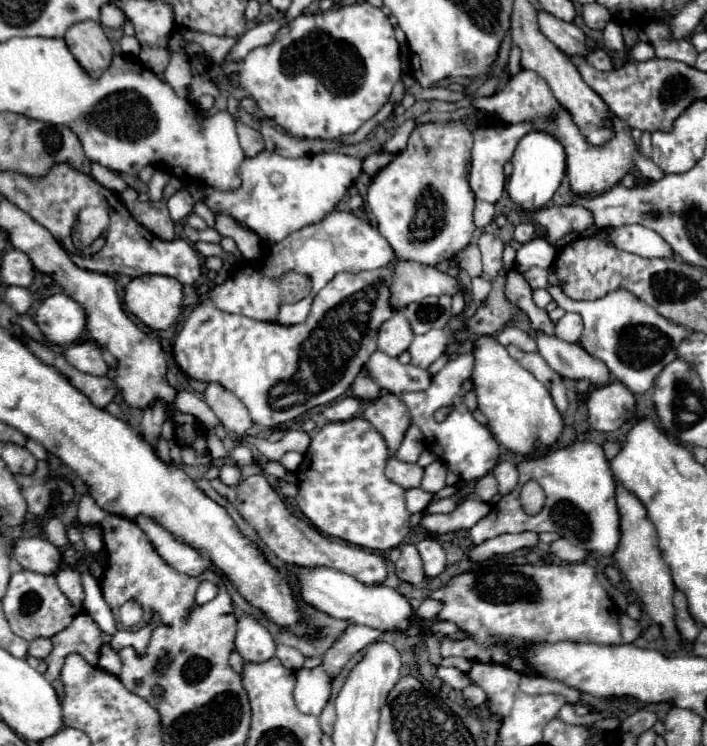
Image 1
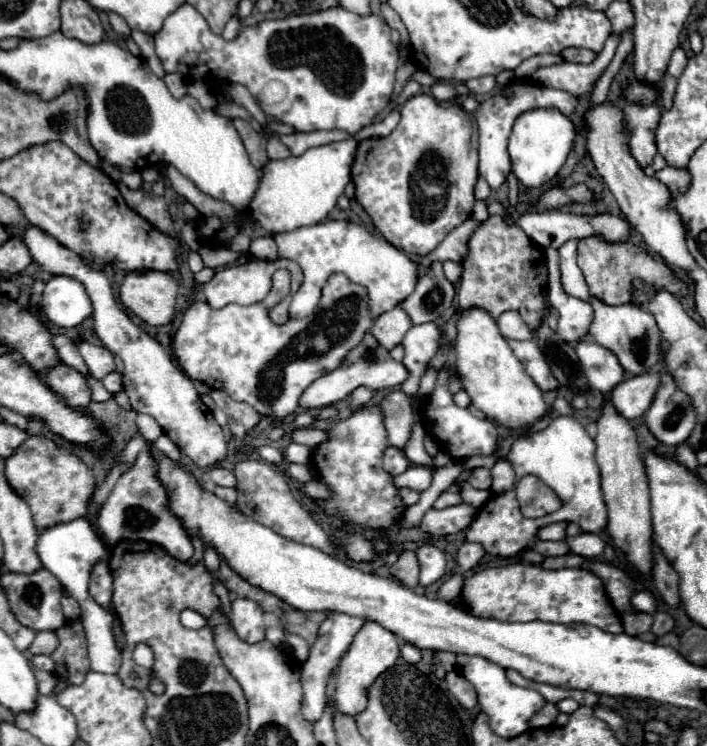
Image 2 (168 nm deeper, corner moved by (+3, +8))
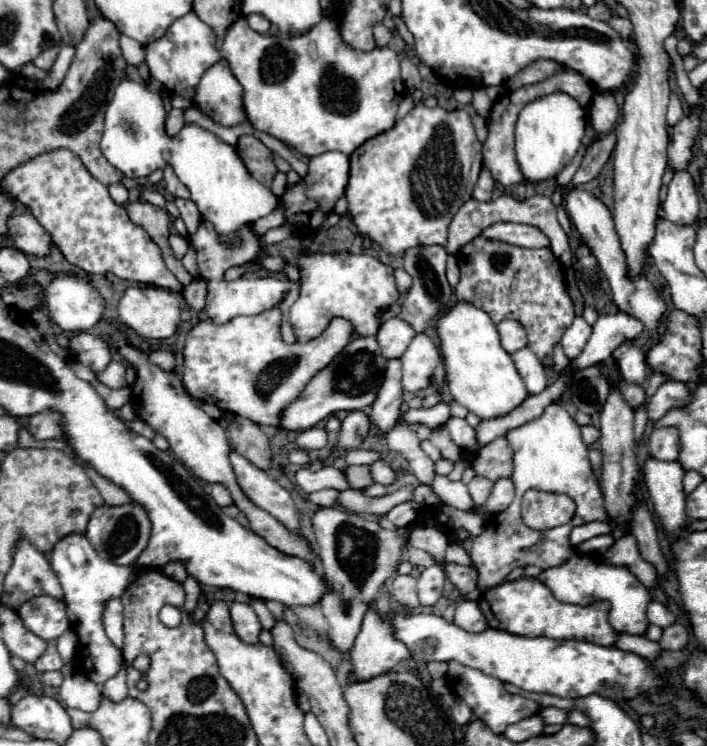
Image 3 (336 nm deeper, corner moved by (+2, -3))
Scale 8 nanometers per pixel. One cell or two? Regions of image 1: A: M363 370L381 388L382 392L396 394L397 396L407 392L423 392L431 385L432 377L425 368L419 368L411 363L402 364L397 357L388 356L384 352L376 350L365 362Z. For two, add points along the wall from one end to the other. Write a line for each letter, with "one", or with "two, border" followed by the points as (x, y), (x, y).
A: one

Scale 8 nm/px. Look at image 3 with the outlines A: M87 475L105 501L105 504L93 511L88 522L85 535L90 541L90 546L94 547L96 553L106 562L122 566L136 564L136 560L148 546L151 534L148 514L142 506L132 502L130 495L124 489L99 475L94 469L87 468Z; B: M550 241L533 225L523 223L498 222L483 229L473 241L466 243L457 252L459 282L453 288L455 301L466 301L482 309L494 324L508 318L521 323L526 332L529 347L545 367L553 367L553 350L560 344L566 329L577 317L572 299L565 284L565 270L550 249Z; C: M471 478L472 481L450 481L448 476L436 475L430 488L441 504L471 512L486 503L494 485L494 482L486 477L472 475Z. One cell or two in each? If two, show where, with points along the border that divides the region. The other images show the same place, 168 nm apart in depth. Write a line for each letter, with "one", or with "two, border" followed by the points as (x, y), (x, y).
A: two, border (132, 502), (114, 506), (105, 504)
B: two, border (478, 236), (530, 248), (548, 246)
C: two, border (466, 481), (466, 489), (476, 507)

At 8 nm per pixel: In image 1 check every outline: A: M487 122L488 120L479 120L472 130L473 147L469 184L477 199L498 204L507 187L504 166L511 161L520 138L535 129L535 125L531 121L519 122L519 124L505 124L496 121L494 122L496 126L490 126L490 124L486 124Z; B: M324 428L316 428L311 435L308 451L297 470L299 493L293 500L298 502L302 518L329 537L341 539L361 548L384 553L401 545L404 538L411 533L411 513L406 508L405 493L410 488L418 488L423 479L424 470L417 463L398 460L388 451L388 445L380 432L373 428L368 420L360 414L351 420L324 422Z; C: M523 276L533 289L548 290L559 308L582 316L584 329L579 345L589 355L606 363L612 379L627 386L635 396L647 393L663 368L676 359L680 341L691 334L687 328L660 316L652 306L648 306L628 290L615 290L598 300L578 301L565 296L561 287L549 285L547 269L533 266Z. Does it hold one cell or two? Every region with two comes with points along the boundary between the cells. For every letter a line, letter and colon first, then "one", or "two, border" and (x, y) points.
A: one
B: two, border (391, 455), (386, 461), (384, 474), (391, 481), (406, 489)
C: one

